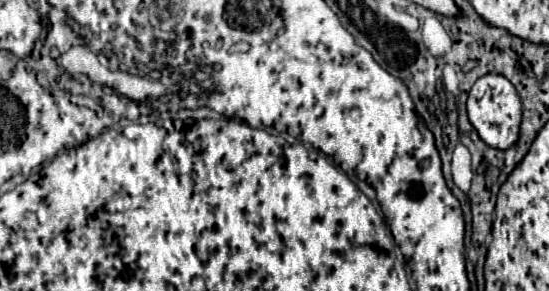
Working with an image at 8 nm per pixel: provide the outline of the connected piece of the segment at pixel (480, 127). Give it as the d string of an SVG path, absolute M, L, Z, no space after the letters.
M485 75L469 91L467 99L469 121L479 137L493 149L509 149L519 141L519 127L523 119L523 103L515 87L503 75Z

